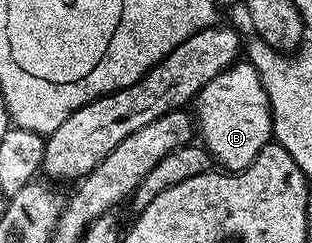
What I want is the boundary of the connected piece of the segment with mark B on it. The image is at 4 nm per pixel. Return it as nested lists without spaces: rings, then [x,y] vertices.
[[[238,61],[211,79],[196,95],[196,105],[196,126],[201,143],[212,160],[228,172],[239,172],[251,165],[272,140],[271,104],[260,75],[251,62]]]

